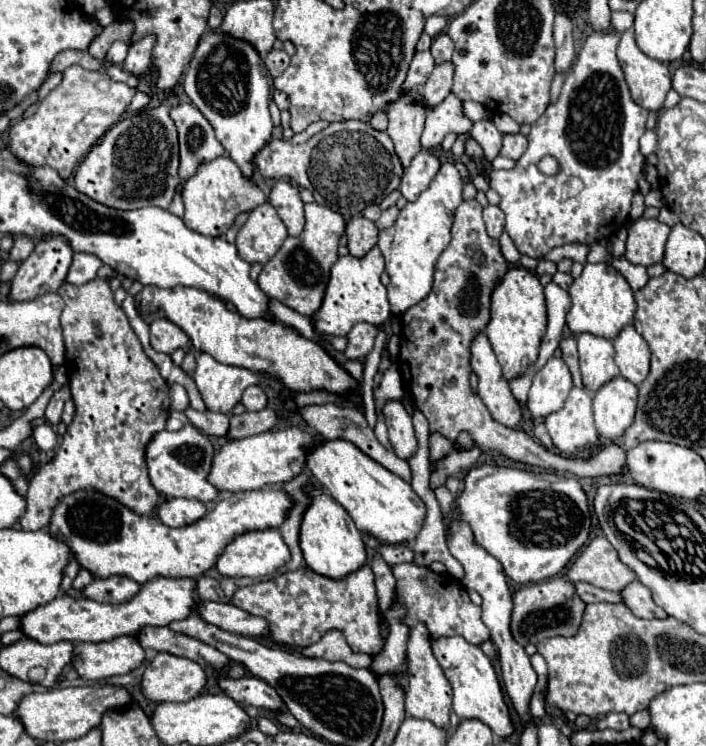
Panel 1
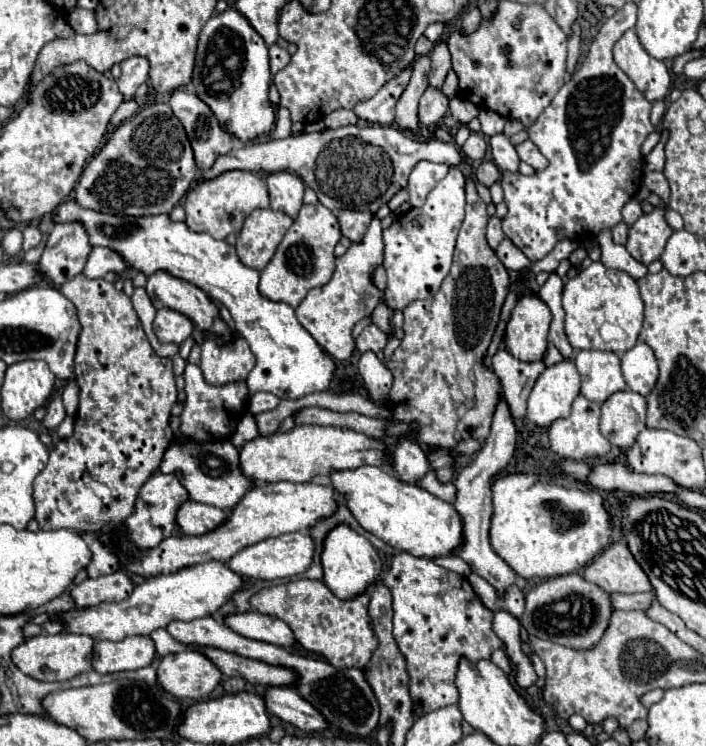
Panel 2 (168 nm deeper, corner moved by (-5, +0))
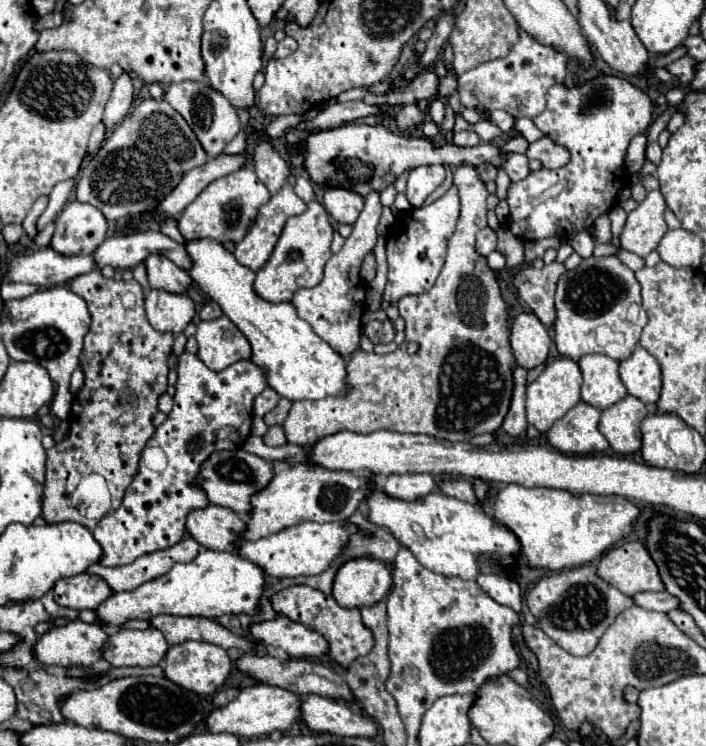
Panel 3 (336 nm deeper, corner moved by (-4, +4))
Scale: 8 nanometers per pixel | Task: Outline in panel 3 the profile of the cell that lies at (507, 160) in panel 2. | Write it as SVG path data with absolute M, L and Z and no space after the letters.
M507 154L505 162L503 162L503 170L509 174L509 178L513 182L523 180L529 174L529 166L527 166L527 156L525 154Z

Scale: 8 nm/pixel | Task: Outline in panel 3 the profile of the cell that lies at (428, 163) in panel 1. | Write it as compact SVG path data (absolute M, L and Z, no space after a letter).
M419 166L409 172L407 178L407 200L413 208L421 206L431 192L439 188L439 184L445 180L445 168L443 166Z

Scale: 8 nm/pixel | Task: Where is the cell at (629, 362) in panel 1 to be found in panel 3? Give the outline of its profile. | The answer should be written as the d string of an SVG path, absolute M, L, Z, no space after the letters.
M641 346L633 354L619 362L619 374L627 392L645 404L655 404L661 390L661 366Z

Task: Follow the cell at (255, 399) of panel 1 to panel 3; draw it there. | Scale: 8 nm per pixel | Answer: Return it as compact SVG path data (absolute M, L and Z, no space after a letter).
M265 388L257 398L255 398L255 404L253 404L253 414L255 416L263 416L267 414L269 410L273 410L279 402L279 394L271 388Z

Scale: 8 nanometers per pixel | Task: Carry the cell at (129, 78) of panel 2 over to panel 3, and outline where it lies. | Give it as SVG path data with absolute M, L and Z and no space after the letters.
M123 70L123 74L115 80L115 88L105 106L103 124L107 126L107 132L111 132L125 118L131 104L133 104L133 78L129 76L127 70Z

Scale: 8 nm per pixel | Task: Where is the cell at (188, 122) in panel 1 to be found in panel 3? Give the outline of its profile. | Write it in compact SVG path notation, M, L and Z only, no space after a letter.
M205 80L171 84L169 90L165 92L165 100L187 120L187 124L197 134L197 140L201 142L201 146L209 158L219 156L223 152L223 148L235 138L235 134L241 128L237 110L229 104L229 100L225 96L221 96L219 92L209 88Z

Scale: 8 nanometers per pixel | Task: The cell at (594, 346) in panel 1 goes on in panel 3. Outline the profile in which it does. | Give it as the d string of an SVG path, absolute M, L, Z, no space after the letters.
M587 354L579 360L579 368L583 372L583 402L603 410L627 394L627 388L623 386L617 372L617 360L605 354Z

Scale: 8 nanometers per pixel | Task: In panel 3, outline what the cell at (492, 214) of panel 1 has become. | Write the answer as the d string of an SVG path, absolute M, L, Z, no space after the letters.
M483 228L479 234L477 234L477 252L481 256L489 256L497 246L497 232L493 228Z

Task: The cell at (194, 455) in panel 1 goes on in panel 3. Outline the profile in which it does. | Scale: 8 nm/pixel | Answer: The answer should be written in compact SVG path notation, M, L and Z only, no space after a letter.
M217 450L213 452L203 464L201 474L197 474L197 486L207 494L207 500L217 506L231 508L237 514L247 514L251 510L249 498L257 490L265 488L269 480L273 478L273 464L269 460L263 460L255 454L249 454L245 450Z

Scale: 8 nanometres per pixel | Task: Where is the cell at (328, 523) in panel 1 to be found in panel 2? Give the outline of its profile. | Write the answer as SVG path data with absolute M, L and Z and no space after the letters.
M342 524L336 526L324 540L322 552L322 566L324 566L324 584L338 596L340 600L352 600L376 586L382 572L382 560L376 548L364 538L358 536L350 526Z

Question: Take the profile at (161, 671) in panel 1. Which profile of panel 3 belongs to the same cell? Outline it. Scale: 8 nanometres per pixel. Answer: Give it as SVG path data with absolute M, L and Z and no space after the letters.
M193 640L171 646L167 650L165 662L167 662L165 676L171 682L177 682L177 686L185 686L185 690L193 690L195 694L201 694L201 696L215 694L231 670L231 658L223 648L209 642L193 642Z

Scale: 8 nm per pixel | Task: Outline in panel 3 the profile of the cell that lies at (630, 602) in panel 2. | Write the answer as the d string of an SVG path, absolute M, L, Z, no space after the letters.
M639 592L633 596L633 602L655 612L669 612L679 606L677 598L673 598L669 592Z

